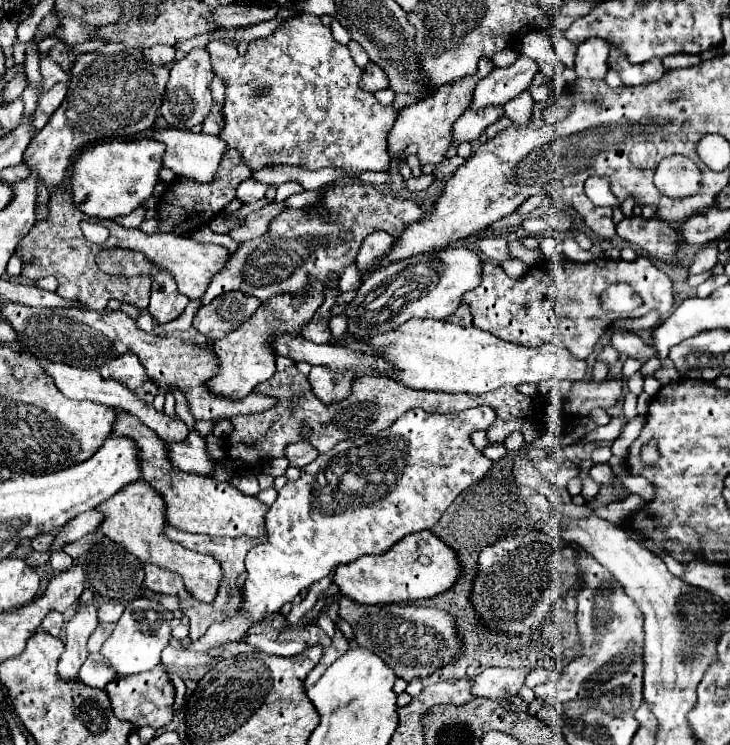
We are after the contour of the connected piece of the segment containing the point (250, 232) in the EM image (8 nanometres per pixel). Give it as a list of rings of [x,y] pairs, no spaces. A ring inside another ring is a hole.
[[[273,201],[273,203],[269,203],[267,207],[263,207],[263,209],[255,211],[255,213],[251,213],[251,215],[247,215],[245,223],[243,223],[241,227],[233,229],[229,235],[231,235],[235,241],[241,241],[241,243],[243,243],[243,241],[249,241],[249,239],[255,239],[255,237],[261,237],[261,235],[267,231],[269,223],[271,223],[279,213],[283,213],[285,209],[287,209],[285,203]]]

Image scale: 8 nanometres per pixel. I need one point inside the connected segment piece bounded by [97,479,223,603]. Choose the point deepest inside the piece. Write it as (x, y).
(135, 517)

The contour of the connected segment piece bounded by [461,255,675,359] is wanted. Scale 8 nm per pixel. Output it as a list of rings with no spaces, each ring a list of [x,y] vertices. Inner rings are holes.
[[[639,255],[635,261],[595,259],[585,263],[559,257],[545,261],[543,267],[529,267],[529,271],[517,279],[509,277],[499,265],[485,261],[479,287],[467,291],[461,303],[469,305],[473,325],[477,329],[489,331],[503,341],[535,347],[543,341],[559,337],[577,359],[587,359],[593,353],[599,337],[615,321],[615,317],[603,313],[599,305],[601,291],[613,283],[629,283],[641,295],[643,305],[635,315],[647,315],[649,311],[657,311],[659,317],[671,315],[675,303],[673,283],[643,255]]]

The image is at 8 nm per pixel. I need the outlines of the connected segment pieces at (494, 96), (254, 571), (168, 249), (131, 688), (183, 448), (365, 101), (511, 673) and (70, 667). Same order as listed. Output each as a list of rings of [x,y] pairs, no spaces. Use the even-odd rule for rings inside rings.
[[[519,55],[513,65],[495,67],[475,87],[471,107],[477,111],[487,105],[503,105],[505,101],[517,97],[517,93],[529,89],[531,79],[538,70],[537,63],[525,55]]]
[[[475,407],[451,415],[431,415],[423,409],[411,409],[389,429],[353,441],[341,441],[329,453],[305,465],[297,481],[287,481],[287,485],[279,489],[277,501],[267,511],[267,543],[253,547],[245,557],[249,575],[243,585],[239,615],[213,623],[189,649],[207,653],[209,649],[243,641],[251,627],[259,625],[267,615],[277,613],[285,603],[291,603],[303,589],[329,575],[337,565],[347,565],[363,555],[381,555],[405,535],[431,529],[455,497],[481,481],[489,471],[491,459],[473,447],[469,435],[477,429],[487,429],[493,421],[495,411],[491,407]]]
[[[97,219],[97,223],[101,223],[103,227],[107,227],[111,231],[109,243],[105,243],[105,247],[125,247],[125,249],[141,251],[155,265],[169,269],[179,285],[179,291],[183,295],[187,295],[189,299],[199,299],[201,293],[205,293],[205,289],[209,287],[209,281],[213,279],[213,275],[217,275],[221,269],[225,269],[225,261],[229,261],[229,257],[231,257],[231,253],[225,247],[211,245],[211,243],[199,243],[191,237],[177,237],[171,233],[145,235],[139,229],[123,229],[115,221],[99,221]]]
[[[157,665],[151,671],[145,671],[141,675],[129,675],[129,677],[117,677],[113,683],[107,685],[107,695],[113,705],[113,713],[121,721],[129,721],[135,729],[151,725],[153,729],[161,729],[171,723],[173,719],[173,699],[175,699],[175,687],[169,681],[167,673],[163,671],[163,665]]]
[[[195,431],[189,433],[189,437],[183,443],[167,443],[167,449],[171,463],[185,473],[209,477],[215,471],[217,463],[207,453],[207,441]]]
[[[301,13],[301,15],[295,15],[293,19],[281,23],[277,27],[277,31],[269,37],[263,37],[263,39],[257,39],[257,41],[251,41],[249,47],[247,47],[247,53],[245,55],[239,55],[237,53],[237,47],[235,45],[227,45],[227,43],[221,43],[221,41],[211,41],[207,45],[207,51],[211,55],[211,63],[213,63],[213,71],[215,75],[219,75],[225,83],[225,103],[223,103],[223,119],[225,119],[225,125],[219,133],[219,137],[227,143],[227,147],[233,147],[237,151],[243,153],[243,159],[245,163],[253,169],[253,171],[259,171],[263,167],[255,167],[255,163],[269,163],[271,165],[293,165],[293,167],[305,167],[305,169],[323,169],[323,167],[335,167],[335,169],[343,169],[349,177],[359,177],[363,171],[385,171],[389,169],[389,153],[387,153],[387,135],[397,119],[397,113],[391,109],[391,107],[385,107],[381,103],[377,103],[377,99],[371,95],[371,93],[365,93],[363,89],[359,89],[359,77],[361,77],[361,69],[355,65],[355,61],[351,59],[349,55],[349,47],[347,45],[341,45],[333,39],[331,35],[331,29],[321,25],[319,17],[317,15],[309,15],[309,13]]]
[[[489,667],[481,675],[473,677],[471,693],[475,697],[487,699],[507,699],[519,693],[523,687],[527,671],[525,669],[503,669],[503,667]]]
[[[81,605],[77,615],[67,623],[67,643],[65,653],[59,661],[59,675],[65,681],[79,681],[77,671],[85,663],[87,651],[87,639],[97,627],[97,609],[93,605]]]

